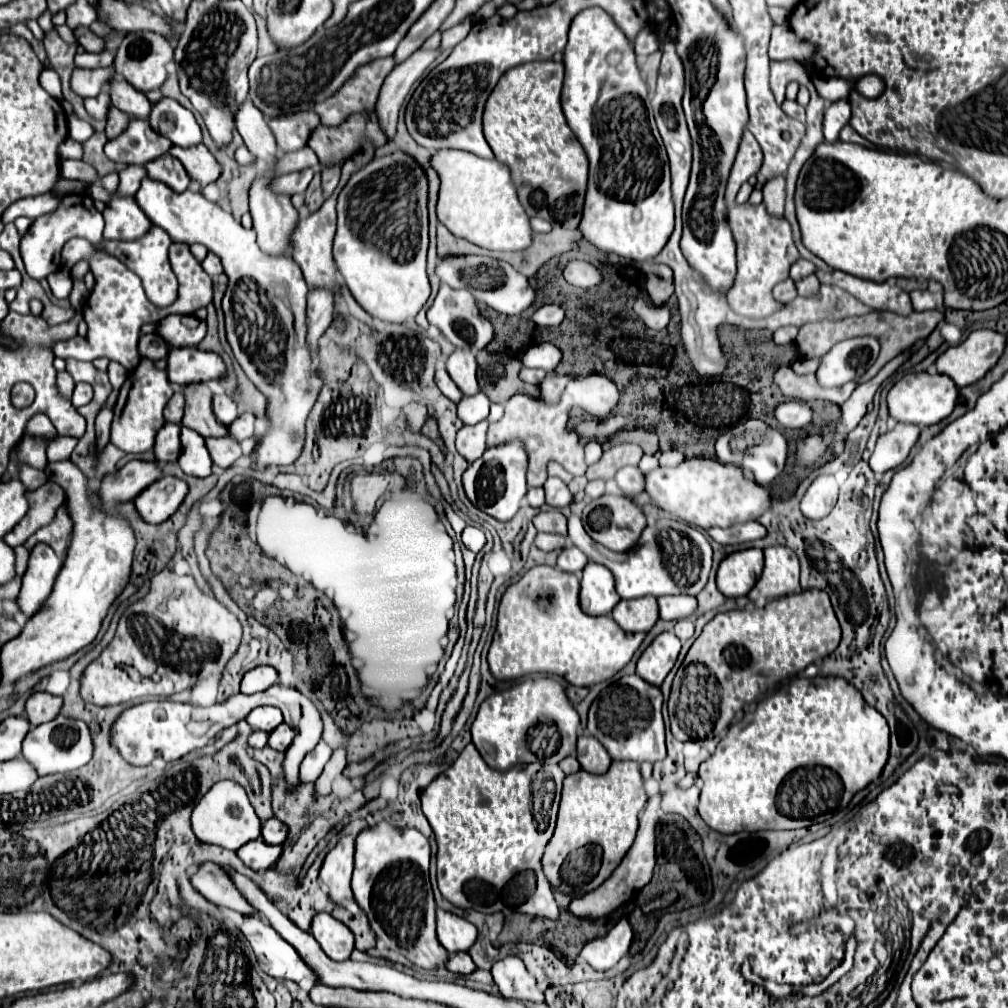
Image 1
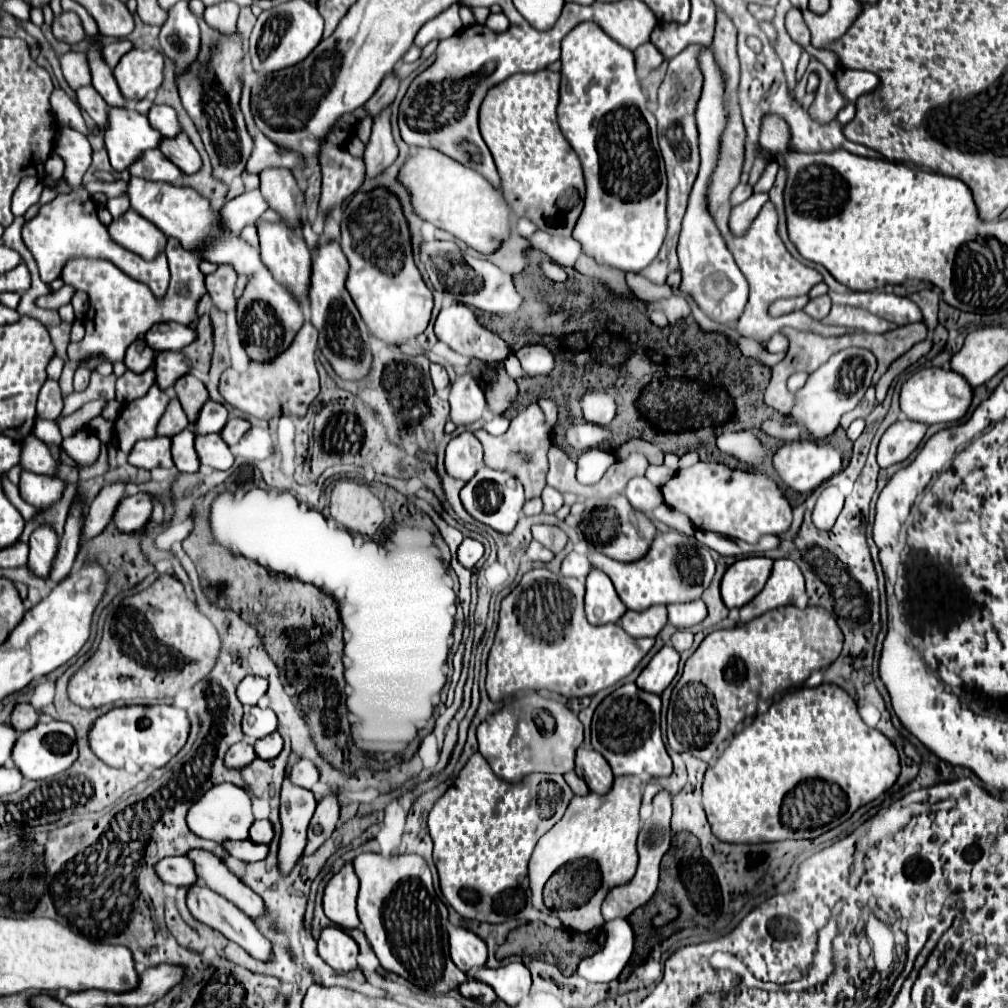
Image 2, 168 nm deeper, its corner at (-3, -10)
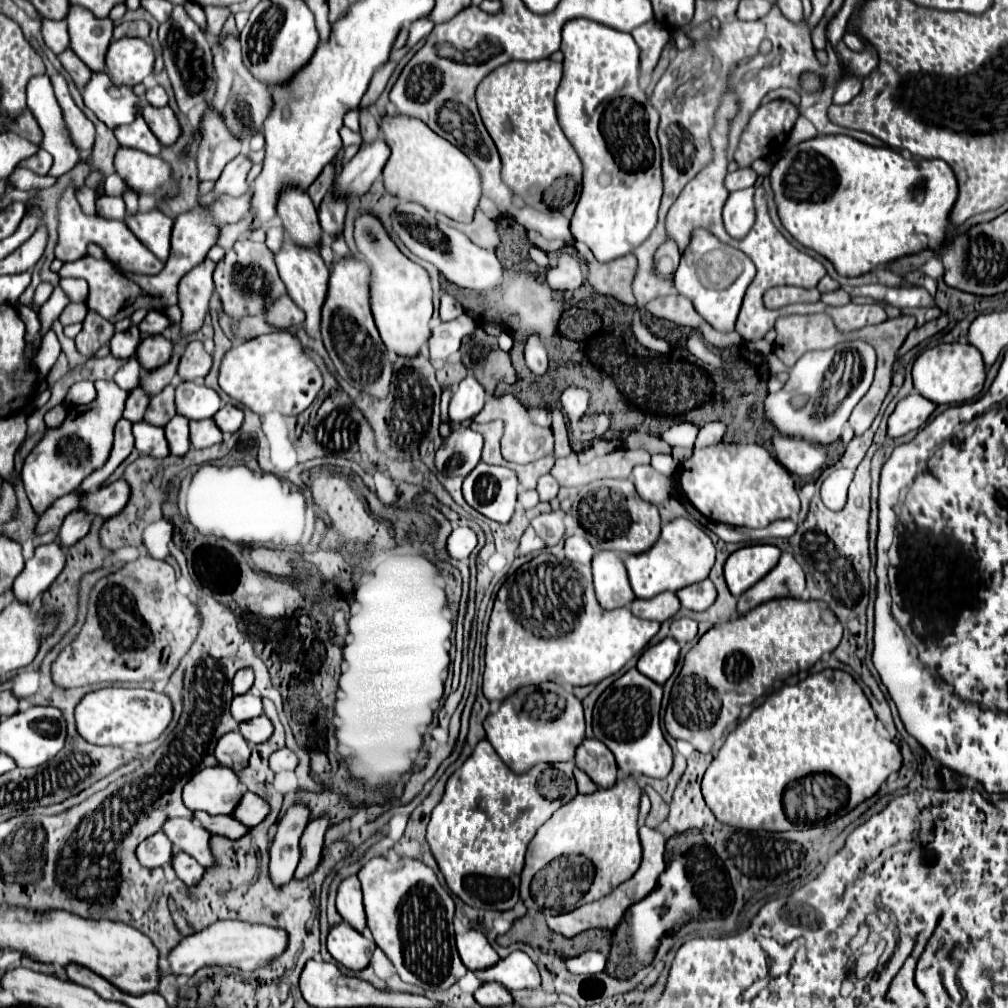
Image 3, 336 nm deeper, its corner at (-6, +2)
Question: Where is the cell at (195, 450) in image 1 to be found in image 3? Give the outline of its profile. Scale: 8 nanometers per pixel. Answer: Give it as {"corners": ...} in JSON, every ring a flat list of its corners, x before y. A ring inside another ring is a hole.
{"corners":[[174,415,166,427,166,441,170,447,172,455,184,455,190,449,190,439,188,439,188,419,184,419,182,415]]}

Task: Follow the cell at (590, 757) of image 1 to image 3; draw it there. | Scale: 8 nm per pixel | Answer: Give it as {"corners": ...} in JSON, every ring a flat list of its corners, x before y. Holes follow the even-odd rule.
{"corners":[[584,739,576,749,574,763,578,769,586,771,586,775,602,789,608,789,616,781,616,761,612,751,598,739]]}

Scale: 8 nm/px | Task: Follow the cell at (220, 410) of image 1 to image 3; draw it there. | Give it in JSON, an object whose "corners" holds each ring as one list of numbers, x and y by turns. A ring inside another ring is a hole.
{"corners":[[180,381,176,385,176,413,186,419,206,419,220,409,220,397,214,389,206,385,196,385,192,381]]}

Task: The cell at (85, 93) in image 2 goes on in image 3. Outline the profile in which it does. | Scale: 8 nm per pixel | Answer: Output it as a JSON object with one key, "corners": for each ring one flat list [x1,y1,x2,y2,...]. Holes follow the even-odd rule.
{"corners":[[72,49,62,51,62,53,58,55,58,59,60,59,62,67,68,71,68,75,74,79,74,83,76,83,78,89,84,87,84,83,88,83,88,71,90,71,90,69,74,55]]}

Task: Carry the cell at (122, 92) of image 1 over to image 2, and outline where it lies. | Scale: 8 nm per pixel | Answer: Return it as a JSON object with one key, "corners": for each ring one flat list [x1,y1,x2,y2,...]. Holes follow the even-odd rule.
{"corners":[[93,47,87,53,89,59,89,67,91,67,91,75,93,75,93,87,95,91,111,105,111,107,127,107,127,99,121,95,117,81,113,77,113,71,109,67,105,67,105,63,101,63,101,49]]}

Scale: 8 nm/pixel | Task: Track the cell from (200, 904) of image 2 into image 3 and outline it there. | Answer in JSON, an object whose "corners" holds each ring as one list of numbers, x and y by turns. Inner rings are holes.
{"corners":[[184,851,174,853,170,865,176,871,178,879,182,879,188,885,198,883,200,881,200,875,204,873,204,867,200,867,200,863,196,863,196,859,192,859,190,855,184,855]]}

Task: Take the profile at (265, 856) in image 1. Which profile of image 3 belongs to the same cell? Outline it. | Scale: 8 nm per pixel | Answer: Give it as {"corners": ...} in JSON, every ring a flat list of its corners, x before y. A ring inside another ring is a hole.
{"corners":[[194,811,194,819,212,835,216,833,216,835,224,835,230,839,238,839,248,831,242,823,236,823,236,819,232,819,230,815,214,815,212,817,206,811]]}

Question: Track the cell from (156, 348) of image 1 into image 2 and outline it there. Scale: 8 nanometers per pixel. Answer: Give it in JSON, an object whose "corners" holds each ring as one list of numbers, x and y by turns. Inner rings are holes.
{"corners":[[137,339,137,343,133,343,125,355,125,365,135,373,143,373,153,365,153,359,155,351,145,343,145,339]]}

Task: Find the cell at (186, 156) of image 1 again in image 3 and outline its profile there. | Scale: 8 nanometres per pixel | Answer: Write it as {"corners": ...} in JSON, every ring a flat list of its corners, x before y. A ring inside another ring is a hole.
{"corners":[[146,103,142,109,142,115,162,145,172,145,178,139,180,127,178,127,178,121,174,117,174,111,168,105,154,107,154,105]]}

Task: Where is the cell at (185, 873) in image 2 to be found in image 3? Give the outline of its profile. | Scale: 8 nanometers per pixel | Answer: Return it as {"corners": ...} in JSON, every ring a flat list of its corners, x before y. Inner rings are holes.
{"corners":[[154,833,146,837,138,847,136,847,136,857,140,865,144,867,162,867,170,863,174,853,172,843,168,843,168,837,164,833]]}

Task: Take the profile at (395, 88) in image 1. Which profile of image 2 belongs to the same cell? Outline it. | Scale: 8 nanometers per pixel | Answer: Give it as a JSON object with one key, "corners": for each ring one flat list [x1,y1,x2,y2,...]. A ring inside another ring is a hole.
{"corners":[[387,105,377,117,373,117,373,133,365,149,367,177,377,177,383,169,393,165,399,149,391,133,391,105]]}

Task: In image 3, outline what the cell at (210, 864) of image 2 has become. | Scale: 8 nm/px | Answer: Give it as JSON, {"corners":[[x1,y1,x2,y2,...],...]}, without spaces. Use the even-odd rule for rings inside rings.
{"corners":[[166,819,162,825,162,831,168,835,176,851,184,851,190,857,194,857,202,867,212,865,212,853,210,853,210,833,204,831,196,823,196,819]]}

